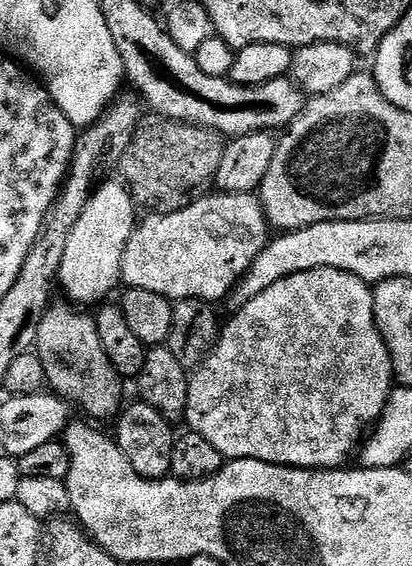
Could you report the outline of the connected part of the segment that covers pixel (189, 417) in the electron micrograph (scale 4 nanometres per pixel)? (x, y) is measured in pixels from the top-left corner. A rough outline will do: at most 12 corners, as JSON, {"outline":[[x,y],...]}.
{"outline":[[276,281],[190,375],[223,460],[337,471],[394,379],[371,284]]}

